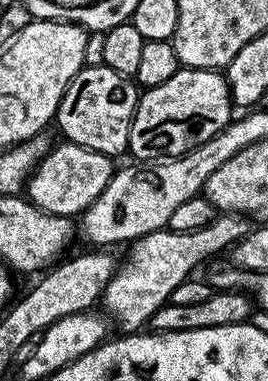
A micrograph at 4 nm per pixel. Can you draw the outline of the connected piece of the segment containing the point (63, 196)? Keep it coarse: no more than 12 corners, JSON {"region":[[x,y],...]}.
{"region":[[78,144],[51,147],[27,196],[77,218],[111,182],[114,157]]}

